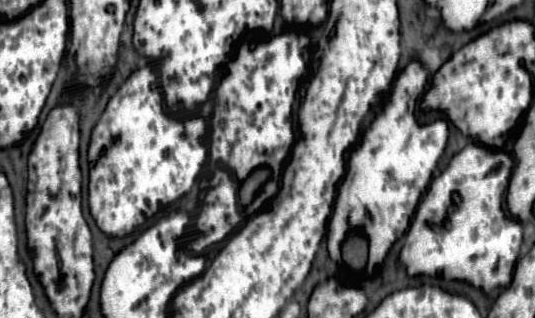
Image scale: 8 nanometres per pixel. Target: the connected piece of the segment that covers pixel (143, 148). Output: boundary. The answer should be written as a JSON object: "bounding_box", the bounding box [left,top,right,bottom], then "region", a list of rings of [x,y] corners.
{"bounding_box":[89,67,207,237],"region":[[[151,67],[135,71],[109,99],[107,109],[95,125],[89,143],[89,157],[99,157],[97,161],[93,161],[93,167],[89,171],[89,209],[97,227],[105,235],[125,237],[139,225],[143,225],[149,217],[153,217],[161,207],[187,194],[207,159],[207,147],[201,141],[203,135],[205,121],[201,117],[191,117],[185,121],[177,121],[171,115],[165,117],[157,73]]]}

